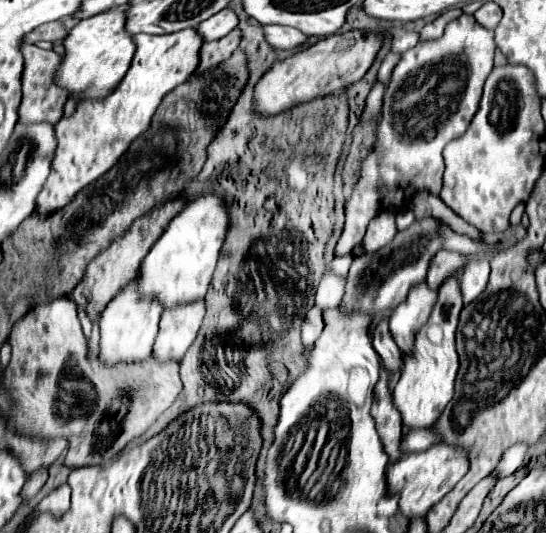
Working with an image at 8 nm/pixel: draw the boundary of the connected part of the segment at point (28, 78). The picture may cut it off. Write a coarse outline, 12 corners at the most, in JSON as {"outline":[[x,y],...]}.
{"outline":[[22,45],[18,123],[55,125],[68,93],[54,83],[60,55]]}

